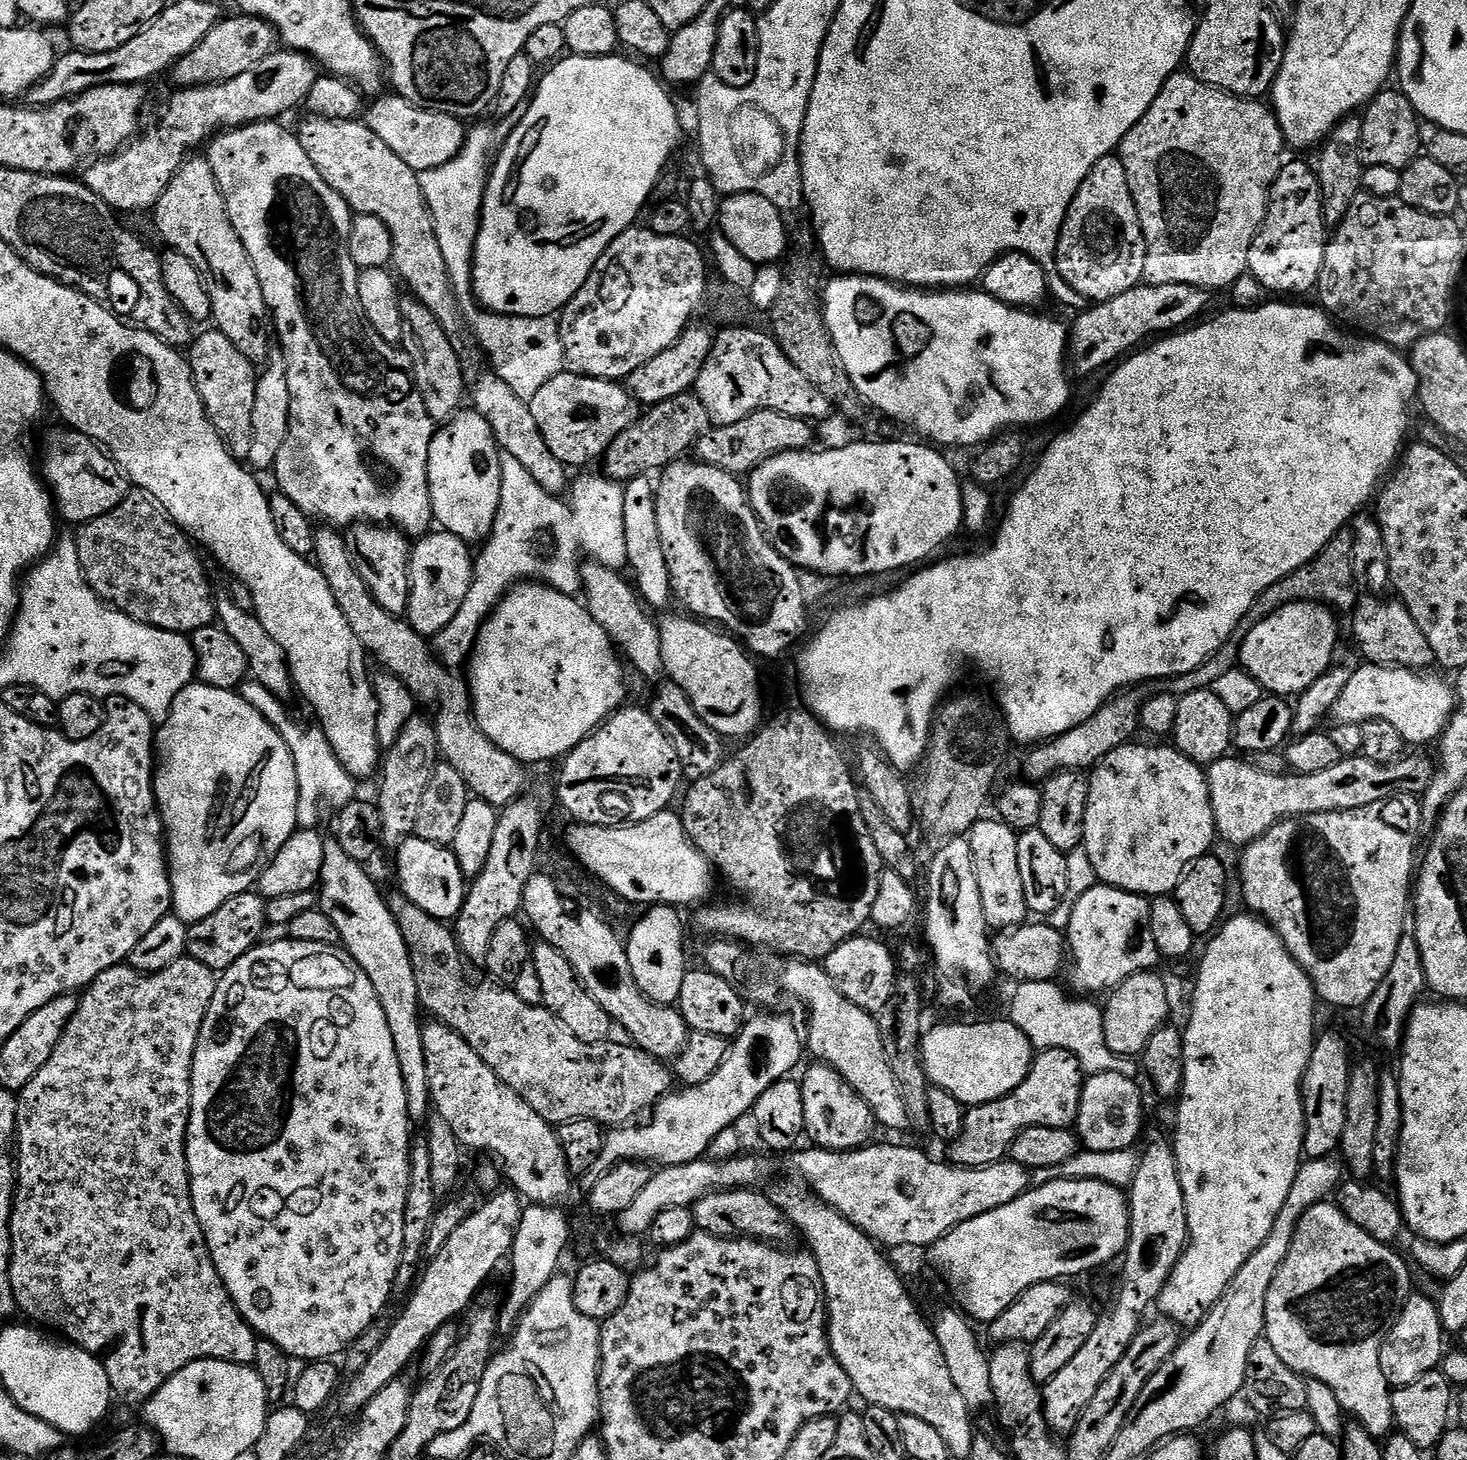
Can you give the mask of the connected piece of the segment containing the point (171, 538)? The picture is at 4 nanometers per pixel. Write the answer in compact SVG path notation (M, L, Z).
M129 491L128 497L110 514L94 518L88 524L75 529L74 539L78 550L78 562L84 571L86 582L99 594L105 604L125 612L143 624L152 624L167 632L191 634L202 626L216 624L217 597L212 597L208 585L208 572L204 564L192 553L193 541L177 524L168 519L160 505L146 492Z

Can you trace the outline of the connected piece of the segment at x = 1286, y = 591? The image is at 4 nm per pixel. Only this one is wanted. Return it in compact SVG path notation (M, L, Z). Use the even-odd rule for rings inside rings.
M1345 530L1338 533L1319 556L1313 558L1306 566L1294 570L1294 574L1290 574L1286 578L1274 582L1274 586L1266 589L1256 599L1254 606L1250 606L1246 618L1242 618L1242 622L1238 622L1234 634L1230 634L1228 641L1205 664L1198 666L1194 670L1190 670L1190 674L1171 677L1166 684L1167 691L1179 698L1186 694L1194 694L1203 688L1211 689L1212 684L1218 682L1218 678L1222 678L1222 674L1226 674L1226 670L1237 667L1240 651L1246 642L1246 634L1250 634L1250 630L1254 630L1254 626L1258 622L1262 622L1270 614L1274 614L1274 610L1278 610L1290 602L1315 600L1327 604L1329 608L1335 610L1337 613L1351 613L1357 607L1356 592L1358 593L1358 585L1354 578L1353 554L1354 538L1351 531Z

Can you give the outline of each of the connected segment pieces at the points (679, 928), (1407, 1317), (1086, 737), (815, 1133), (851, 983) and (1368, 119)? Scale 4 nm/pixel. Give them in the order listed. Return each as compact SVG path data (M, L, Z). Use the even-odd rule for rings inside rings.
M652 906L648 912L632 928L632 933L626 936L626 947L629 956L630 969L634 980L655 1004L675 1005L680 998L682 978L689 971L688 956L684 953L684 924L675 907Z
M1419 1294L1409 1296L1402 1314L1388 1331L1380 1351L1382 1374L1386 1374L1389 1385L1392 1388L1401 1388L1422 1378L1422 1374L1437 1371L1446 1355L1444 1339L1446 1339L1446 1333L1440 1321L1437 1301L1433 1297L1431 1300L1430 1297L1419 1296Z
M1120 694L1103 704L1099 710L1086 722L1074 726L1066 734L1054 737L1053 740L1041 743L1033 747L1032 752L1024 760L1024 772L1029 781L1043 782L1058 772L1084 772L1095 769L1101 760L1105 760L1114 750L1129 743L1137 731L1141 731L1140 709L1141 697L1128 696L1132 694Z
M813 1063L813 1068L805 1067L804 1080L799 1081L802 1090L802 1104L806 1110L806 1136L815 1147L828 1148L832 1152L852 1152L863 1148L878 1132L876 1116L866 1106L861 1096L849 1086L846 1078L838 1074L829 1064Z
M857 934L843 940L833 952L822 962L824 973L838 986L838 994L842 998L850 998L854 1006L862 1006L862 1010L878 1014L886 1002L896 993L898 975L898 956L891 952L880 940L872 936Z
M1385 87L1384 91L1378 93L1371 102L1363 109L1360 116L1362 126L1362 138L1360 139L1360 157L1365 166L1390 166L1391 168L1405 169L1411 160L1417 159L1421 155L1420 146L1420 125L1421 117L1417 116L1410 98L1406 98L1403 92L1395 87Z

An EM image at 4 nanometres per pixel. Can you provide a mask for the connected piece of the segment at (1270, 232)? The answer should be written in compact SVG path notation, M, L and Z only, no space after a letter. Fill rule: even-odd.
M1289 159L1283 165L1278 178L1272 184L1272 195L1268 201L1268 213L1264 225L1250 246L1248 272L1258 280L1269 293L1272 292L1308 292L1317 287L1324 265L1324 245L1326 243L1326 225L1322 214L1322 198L1316 177L1315 167L1311 163Z

